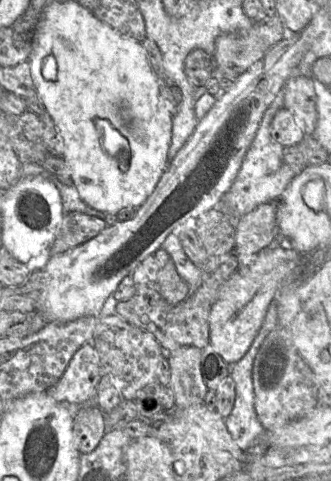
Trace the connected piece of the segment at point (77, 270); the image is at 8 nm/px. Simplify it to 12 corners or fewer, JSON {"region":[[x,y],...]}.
{"region":[[289,36],[216,97],[125,221],[50,257],[37,311],[99,316],[188,219],[220,207],[290,78]]}

